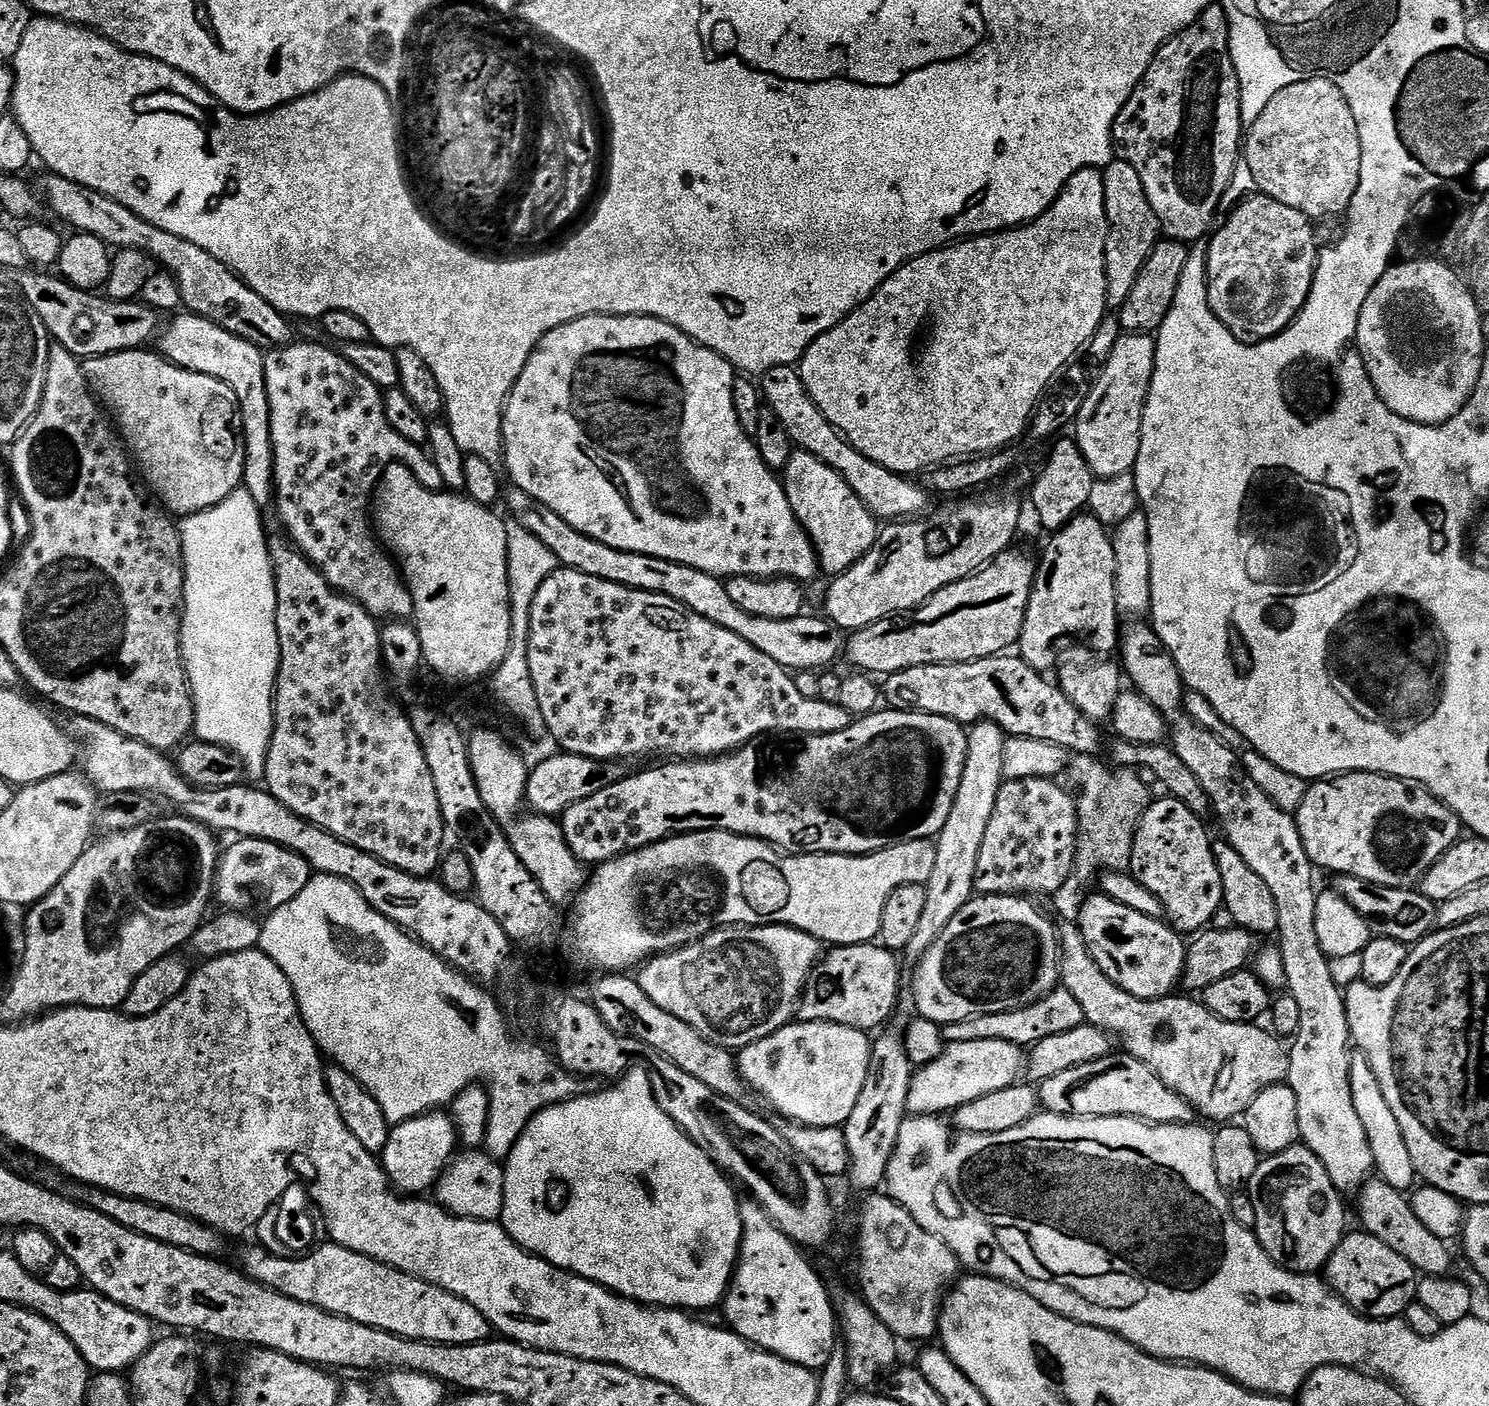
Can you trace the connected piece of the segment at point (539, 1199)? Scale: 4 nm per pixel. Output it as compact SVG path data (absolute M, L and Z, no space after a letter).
M629 1068L615 1081L613 1088L604 1088L601 1092L589 1091L572 1100L563 1100L561 1104L551 1104L532 1117L522 1130L518 1142L510 1150L508 1159L503 1161L504 1197L499 1223L503 1224L508 1236L520 1248L531 1252L553 1264L564 1272L586 1278L600 1284L620 1296L636 1300L654 1308L675 1308L677 1310L696 1310L692 1308L712 1308L723 1301L732 1283L732 1274L736 1271L736 1260L740 1257L742 1242L742 1218L740 1200L732 1187L733 1181L696 1145L690 1137L672 1121L670 1114L658 1106L650 1078L644 1068Z

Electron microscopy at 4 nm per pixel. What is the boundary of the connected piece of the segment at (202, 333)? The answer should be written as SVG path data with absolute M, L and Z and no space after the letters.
M176 314L172 320L163 325L158 336L160 348L158 352L163 359L180 368L198 374L206 374L210 378L218 378L234 390L240 403L240 413L244 423L244 445L246 446L246 462L244 463L243 488L261 506L273 503L274 489L274 446L270 438L270 398L266 394L266 370L264 369L265 353L250 342L230 334L230 330L222 330L205 316L195 314Z

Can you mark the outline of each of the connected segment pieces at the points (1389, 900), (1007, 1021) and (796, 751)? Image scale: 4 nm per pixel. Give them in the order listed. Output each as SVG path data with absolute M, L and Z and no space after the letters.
M1338 874L1333 877L1332 890L1347 901L1367 920L1373 935L1388 937L1406 945L1424 939L1436 922L1436 904L1414 888L1378 887L1352 875Z
M1061 986L1049 996L1025 1008L993 1016L980 1016L976 1020L967 1020L961 1024L945 1024L942 1031L945 1041L950 1044L974 1042L975 1040L997 1040L998 1042L1031 1046L1042 1042L1042 1038L1050 1038L1050 1034L1066 1034L1066 1030L1074 1030L1082 1023L1085 1023L1082 1006L1078 1006L1074 994L1070 994Z
M877 710L867 716L853 719L846 730L836 734L814 734L797 736L795 734L772 734L767 738L753 740L734 752L725 752L723 756L707 758L680 758L675 762L664 762L661 768L648 768L645 772L633 771L624 780L574 802L559 817L560 830L570 850L585 866L599 866L615 856L633 852L650 846L667 836L680 836L684 832L733 832L735 836L755 836L788 854L831 854L833 856L866 856L870 852L881 852L883 848L892 848L895 844L905 844L915 840L932 840L939 836L946 818L950 818L950 806L958 798L958 785L962 782L962 770L966 770L966 750L968 733L961 725L950 718L942 718L925 712L911 710Z

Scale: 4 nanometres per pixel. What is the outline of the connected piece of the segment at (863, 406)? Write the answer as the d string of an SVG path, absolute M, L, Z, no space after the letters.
M1083 168L1078 170L1078 174L1074 174L1074 178L1070 178L1070 182L1066 182L1066 186L1060 192L1060 197L1044 211L1036 220L1031 220L1029 224L1022 224L1018 228L1009 228L1003 232L994 232L986 236L974 236L965 238L959 242L953 242L945 247L922 254L918 258L908 260L894 274L890 274L886 278L886 282L882 282L882 286L878 286L878 290L874 290L874 294L870 299L857 306L849 316L842 318L842 322L838 322L838 326L834 326L830 330L826 330L826 334L815 337L809 343L808 349L803 352L798 361L798 371L802 382L806 386L806 390L810 394L810 398L818 406L818 410L822 410L822 414L832 423L840 432L840 434L848 439L854 446L854 450L858 450L862 454L866 454L866 458L870 458L874 462L878 462L878 466L886 466L886 470L898 472L901 474L917 474L923 473L925 470L931 470L945 462L955 461L957 458L967 458L970 456L987 456L989 452L996 452L999 448L1007 448L1017 443L1016 439L1020 435L1029 431L1032 423L1032 415L1035 414L1036 408L1044 399L1046 393L1053 387L1056 375L1079 354L1084 348L1084 343L1095 334L1100 328L1100 323L1104 320L1104 312L1109 311L1106 302L1106 266L1104 265L1104 255L1106 254L1106 242L1108 236L1107 208L1106 208L1106 190L1103 189L1103 171L1098 168Z

